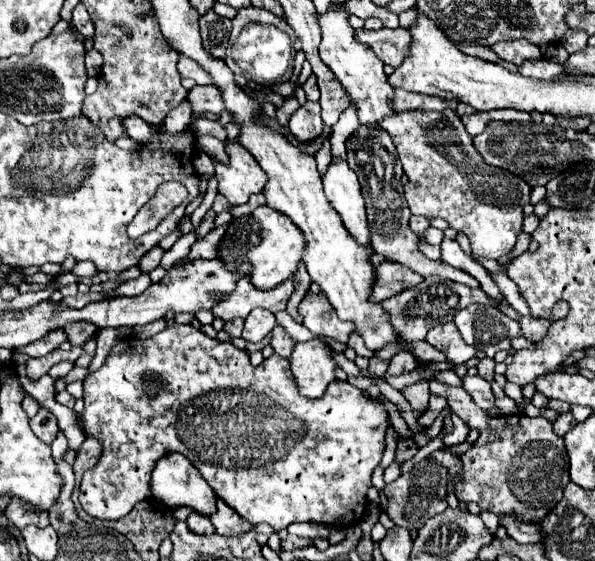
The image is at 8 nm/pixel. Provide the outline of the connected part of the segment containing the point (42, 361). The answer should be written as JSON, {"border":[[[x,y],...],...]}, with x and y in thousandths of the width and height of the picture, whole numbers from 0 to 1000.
{"border":[[[123,617],[116,626],[103,624],[96,620],[92,627],[82,627],[79,635],[72,638],[52,638],[45,642],[45,674],[52,677],[66,677],[72,667],[82,663],[86,652],[92,652],[96,645],[106,645],[106,642],[119,642],[126,645],[139,627],[139,617]]]}

